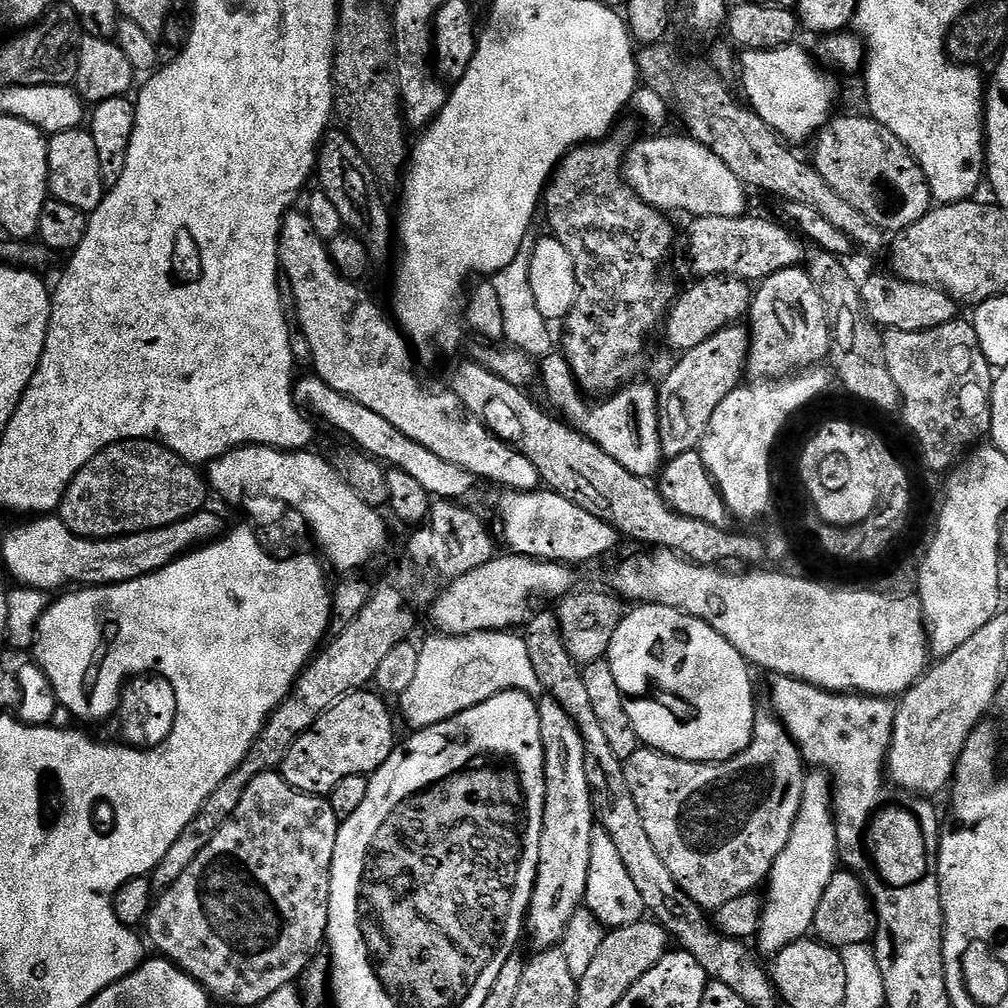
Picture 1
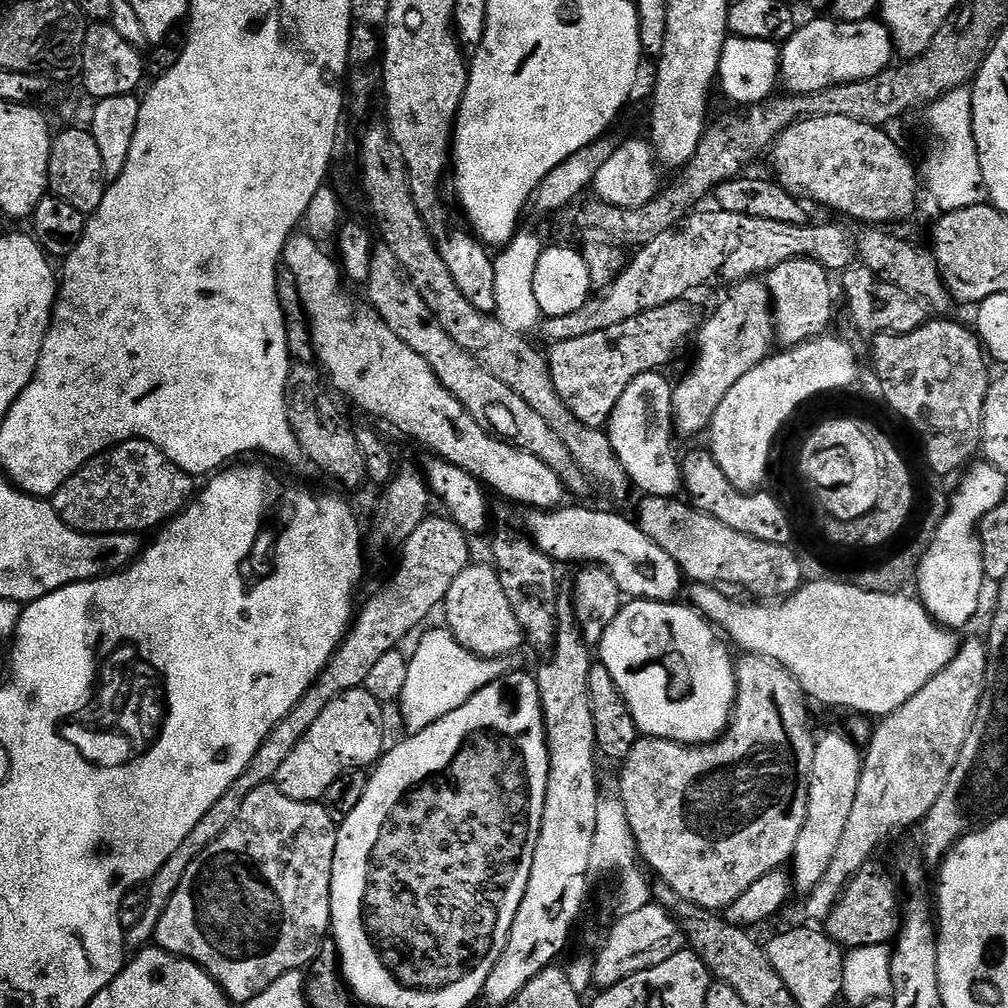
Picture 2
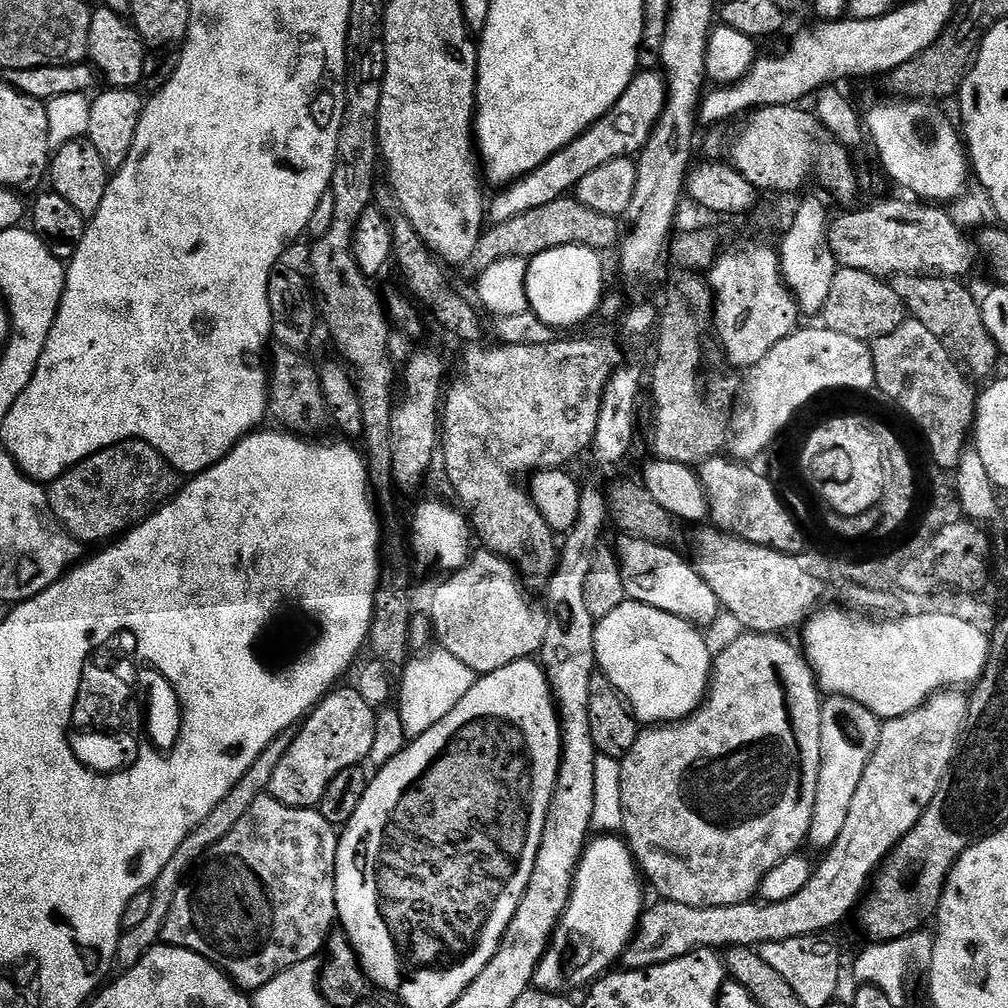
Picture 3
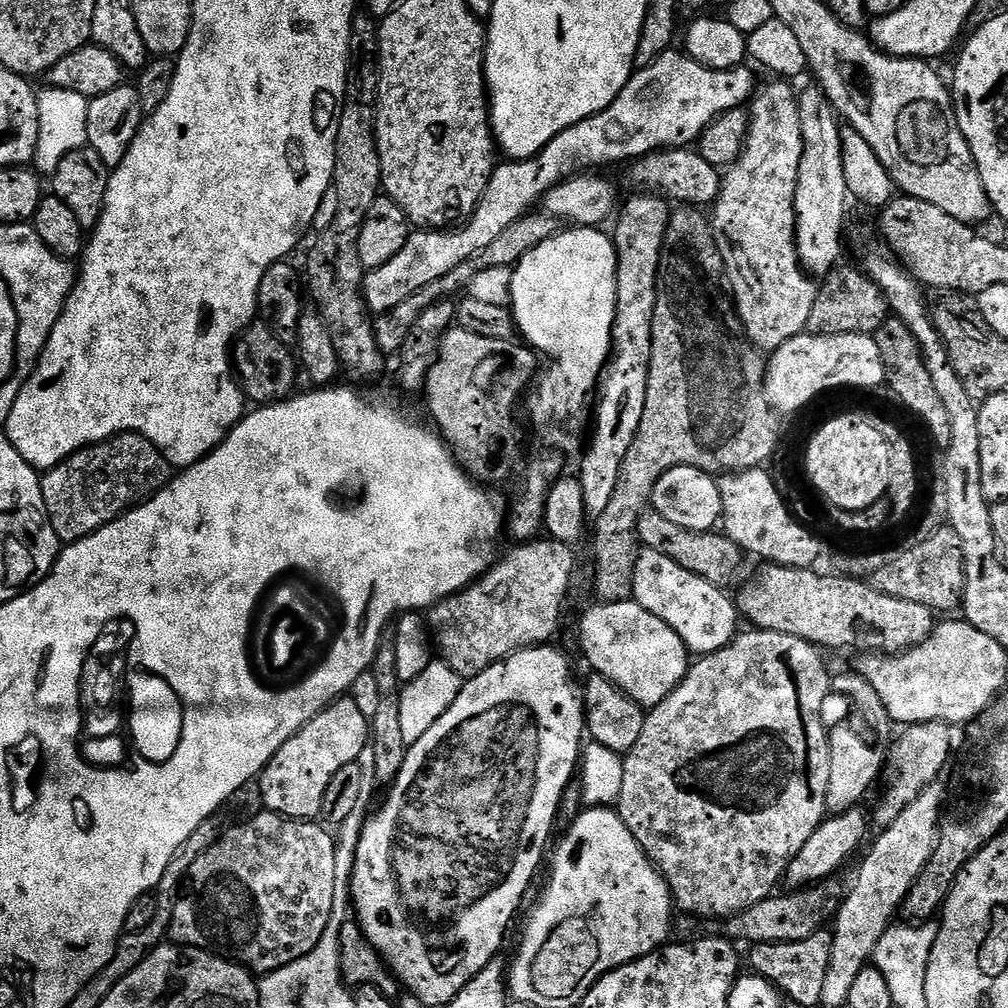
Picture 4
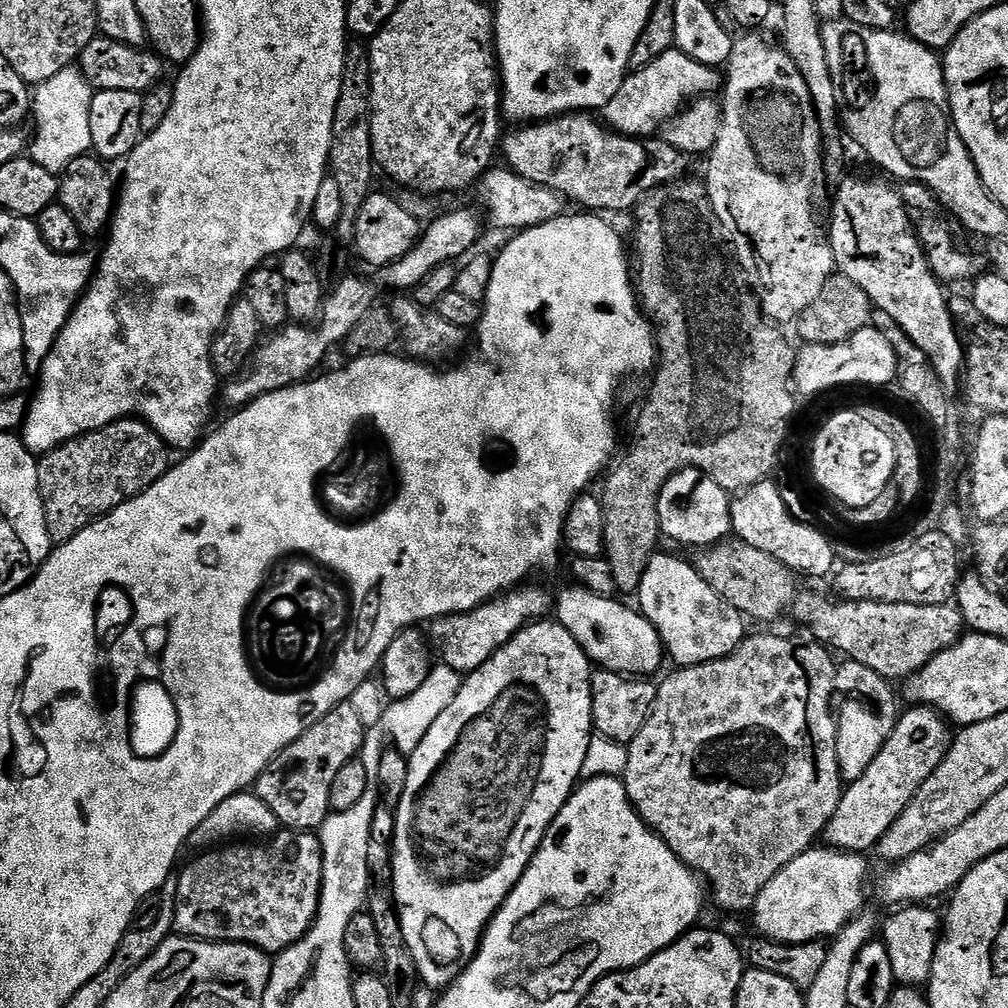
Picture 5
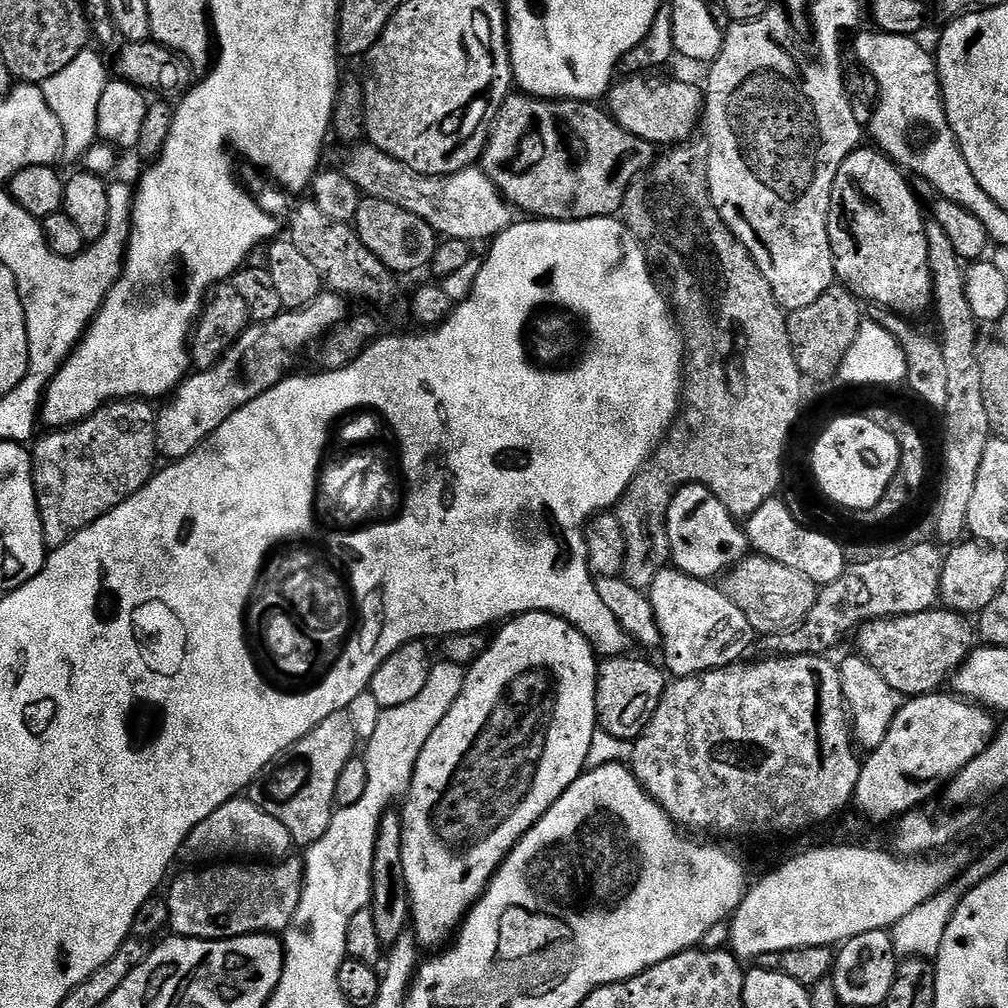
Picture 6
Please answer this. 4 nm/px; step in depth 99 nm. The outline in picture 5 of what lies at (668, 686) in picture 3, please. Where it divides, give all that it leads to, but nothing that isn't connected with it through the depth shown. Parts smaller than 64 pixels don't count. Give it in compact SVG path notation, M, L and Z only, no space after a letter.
M571 587L562 589L560 596L558 592L555 597L554 616L563 628L570 630L570 634L574 634L578 646L582 646L582 650L588 655L593 665L610 672L621 672L624 676L633 678L648 678L653 675L651 672L659 670L660 663L665 663L666 660L664 644L660 641L658 630L654 630L654 626L644 617L643 612L635 607L632 609L627 608L624 604L619 604L619 599L594 594L589 588Z

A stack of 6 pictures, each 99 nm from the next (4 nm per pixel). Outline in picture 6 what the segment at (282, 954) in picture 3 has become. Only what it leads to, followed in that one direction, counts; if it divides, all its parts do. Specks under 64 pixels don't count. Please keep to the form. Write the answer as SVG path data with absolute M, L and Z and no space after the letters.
M284 858L279 862L216 862L211 866L204 866L201 872L184 872L172 885L167 885L166 899L168 901L168 922L171 931L178 936L184 936L188 940L229 940L239 936L249 936L255 932L267 932L269 934L283 934L288 931L294 918L294 910L298 910L298 902L302 898L304 889L304 861L303 859Z

